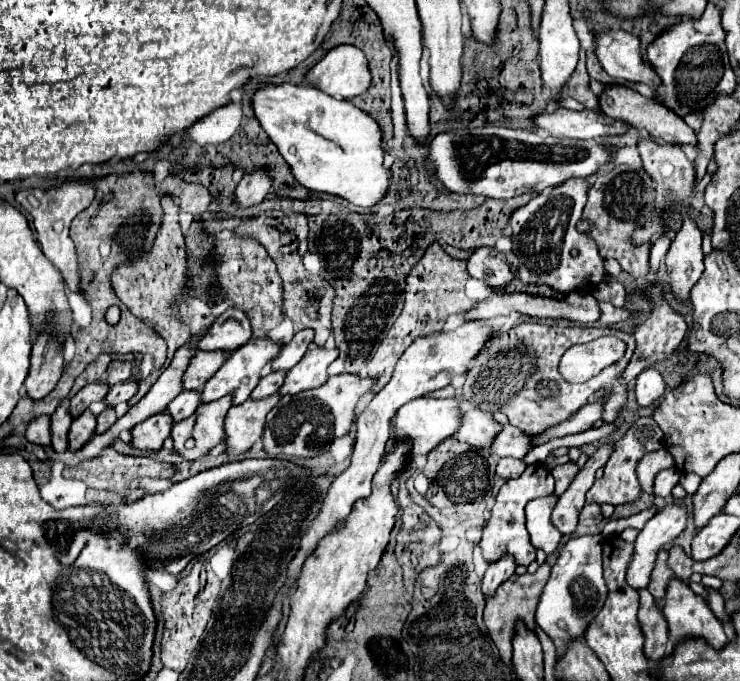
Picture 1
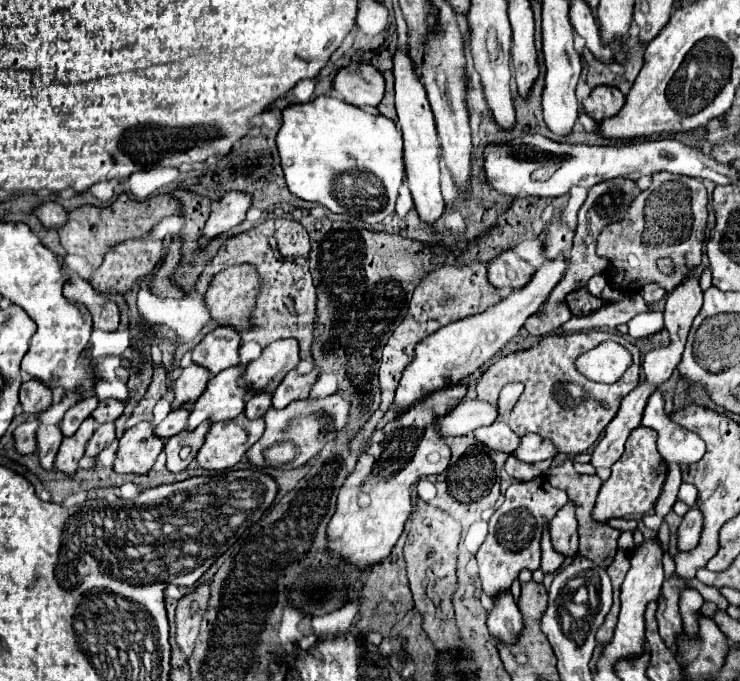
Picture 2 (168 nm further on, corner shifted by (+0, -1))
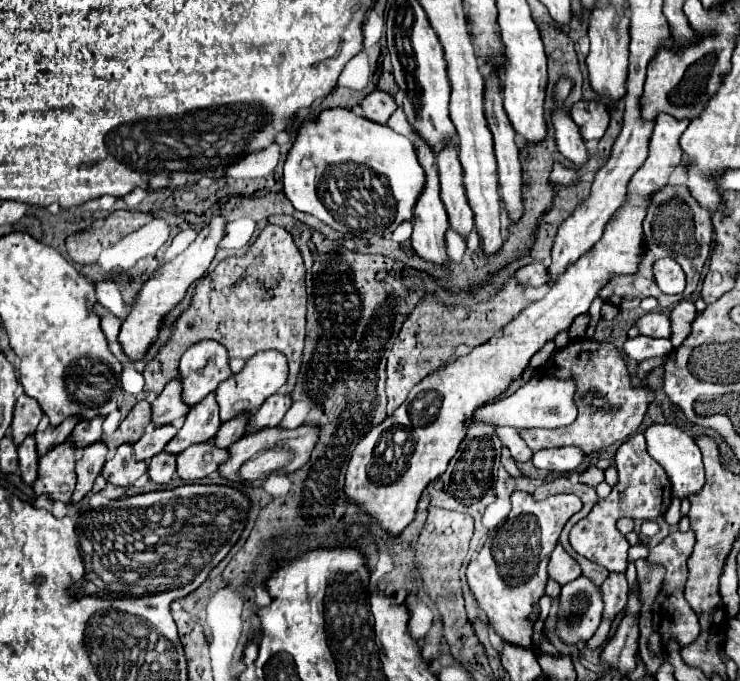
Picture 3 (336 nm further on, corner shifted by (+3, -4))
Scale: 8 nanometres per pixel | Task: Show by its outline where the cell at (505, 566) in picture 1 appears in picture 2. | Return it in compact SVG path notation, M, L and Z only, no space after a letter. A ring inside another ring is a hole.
M500 592L492 600L492 610L488 612L488 630L492 638L500 642L514 642L522 630L522 615L512 594Z

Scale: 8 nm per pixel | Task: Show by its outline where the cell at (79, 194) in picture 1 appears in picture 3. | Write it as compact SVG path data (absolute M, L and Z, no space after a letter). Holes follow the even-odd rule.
M97 307L97 313L101 315L101 329L107 337L109 343L115 343L117 341L117 335L119 335L119 327L121 327L121 321L117 317L113 317L105 307Z

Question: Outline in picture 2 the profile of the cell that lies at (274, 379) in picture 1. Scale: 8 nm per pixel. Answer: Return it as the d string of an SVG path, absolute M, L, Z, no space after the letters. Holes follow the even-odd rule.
M258 392L256 396L252 396L248 402L246 402L246 416L248 418L258 418L262 416L268 408L270 408L270 400L272 400L272 394L266 394L266 392Z

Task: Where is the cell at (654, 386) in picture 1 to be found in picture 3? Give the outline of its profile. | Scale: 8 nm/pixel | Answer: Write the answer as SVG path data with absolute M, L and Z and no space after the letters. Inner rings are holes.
M651 425L645 431L645 439L647 439L649 455L665 469L675 497L679 497L683 501L689 495L701 491L701 487L705 485L703 461L701 461L701 451L699 451L697 443L693 441L693 437L689 437L685 431L681 431L675 425Z

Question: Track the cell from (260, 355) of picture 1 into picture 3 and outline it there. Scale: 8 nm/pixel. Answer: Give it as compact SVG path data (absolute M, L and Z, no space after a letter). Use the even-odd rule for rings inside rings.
M213 393L213 395L207 395L201 403L197 403L187 413L185 425L175 435L175 439L165 445L165 451L171 455L179 455L181 451L185 451L187 447L191 447L195 443L209 441L217 433L219 427L221 427L221 421L217 415L217 401L215 401L215 393Z

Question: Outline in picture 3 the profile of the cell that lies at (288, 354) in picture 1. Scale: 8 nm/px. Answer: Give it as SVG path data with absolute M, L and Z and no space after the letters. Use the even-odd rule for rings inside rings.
M261 351L257 355L253 355L245 367L241 369L241 373L237 375L231 375L227 381L223 381L217 391L215 391L215 397L217 397L217 405L219 405L219 417L221 417L221 423L229 421L229 419L235 419L237 415L243 415L243 413L253 413L257 411L265 399L269 399L271 395L275 395L287 381L287 359L285 355L277 355L277 351Z

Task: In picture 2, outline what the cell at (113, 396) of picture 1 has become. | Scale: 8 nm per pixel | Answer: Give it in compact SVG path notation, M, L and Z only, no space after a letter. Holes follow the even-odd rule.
M108 398L98 404L98 408L92 412L92 416L98 424L104 424L104 422L114 422L122 412L124 412L124 402L116 400L116 398Z

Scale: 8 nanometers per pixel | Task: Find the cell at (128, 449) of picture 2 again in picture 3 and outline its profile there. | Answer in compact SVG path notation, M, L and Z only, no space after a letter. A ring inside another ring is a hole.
M121 445L115 455L105 463L101 475L107 483L117 487L131 487L143 473L147 471L147 463L133 459L133 447Z

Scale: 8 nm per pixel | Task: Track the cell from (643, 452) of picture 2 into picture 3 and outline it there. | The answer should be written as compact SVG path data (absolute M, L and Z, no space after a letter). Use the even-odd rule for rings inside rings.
M641 433L631 435L617 449L615 465L619 471L619 483L613 487L613 491L607 499L599 499L599 503L591 509L591 513L571 529L569 543L579 555L609 569L611 573L625 573L629 543L627 543L625 535L621 535L617 531L615 523L621 517L643 519L643 521L653 521L653 519L661 517L667 511L667 507L671 505L671 483L669 483L665 471L659 467L659 463L647 453L645 437Z

